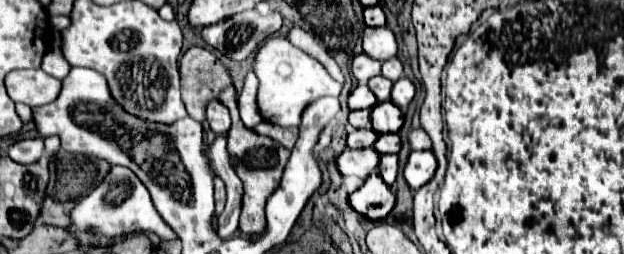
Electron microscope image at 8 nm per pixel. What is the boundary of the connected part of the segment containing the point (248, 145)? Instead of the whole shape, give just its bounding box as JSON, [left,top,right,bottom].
[221,88,289,234]

